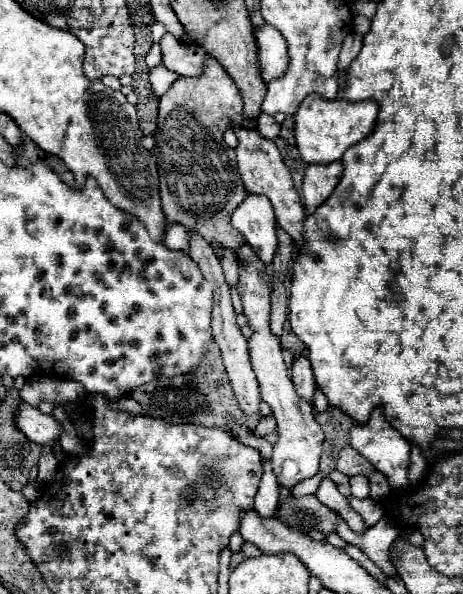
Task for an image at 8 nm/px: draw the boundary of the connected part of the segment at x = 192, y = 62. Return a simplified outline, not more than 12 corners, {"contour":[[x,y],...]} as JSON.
{"contour":[[170,33],[160,39],[164,67],[192,77],[204,67],[200,45],[180,43]]}

